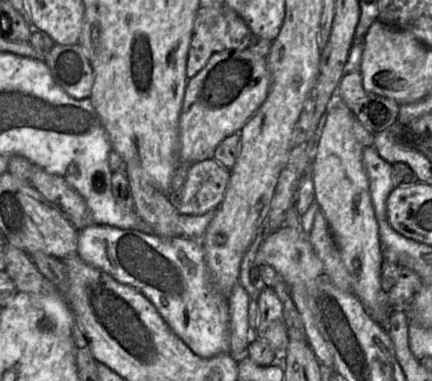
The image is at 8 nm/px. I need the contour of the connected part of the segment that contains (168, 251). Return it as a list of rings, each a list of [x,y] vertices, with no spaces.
[[[92,224],[78,232],[77,255],[118,282],[140,291],[197,356],[211,358],[229,353],[229,302],[211,284],[201,239],[162,238],[140,230]]]

